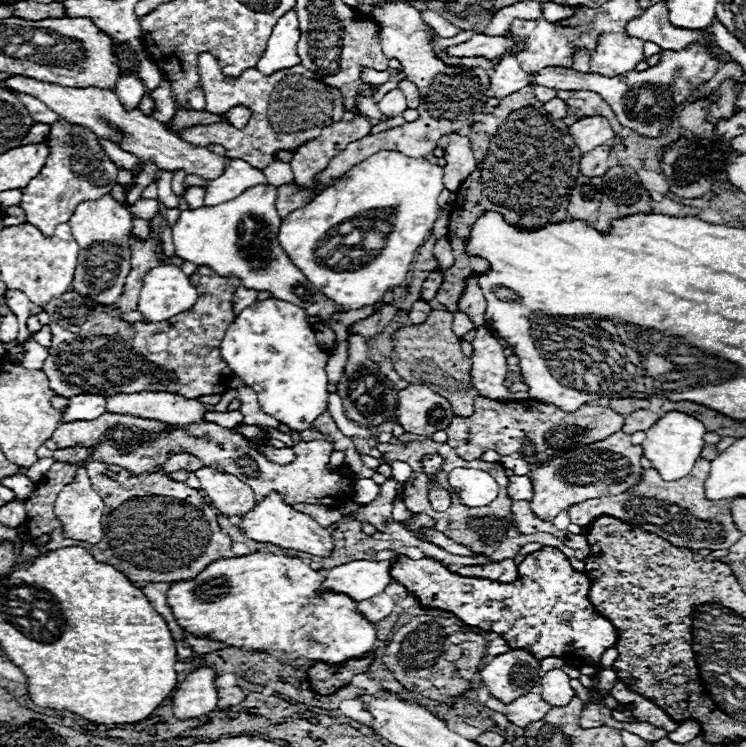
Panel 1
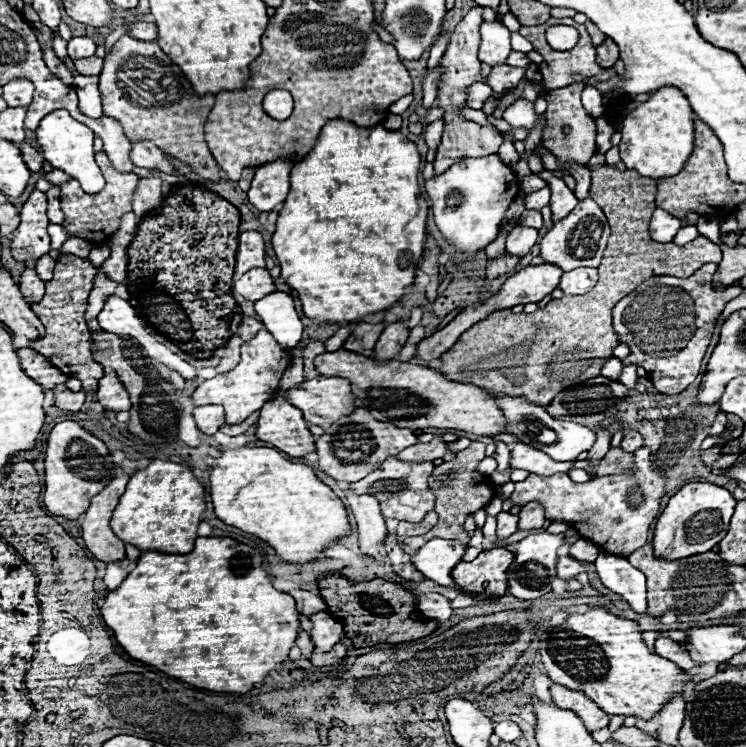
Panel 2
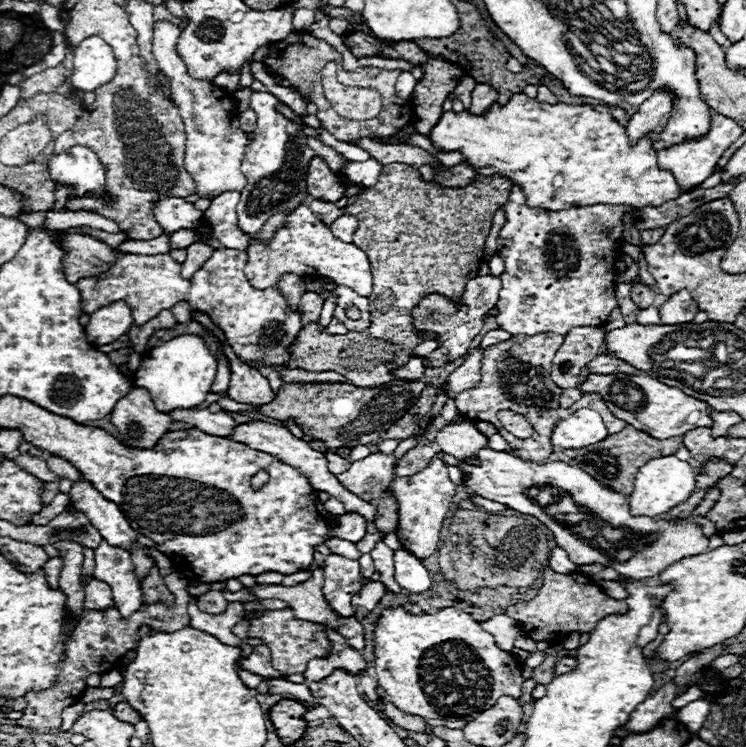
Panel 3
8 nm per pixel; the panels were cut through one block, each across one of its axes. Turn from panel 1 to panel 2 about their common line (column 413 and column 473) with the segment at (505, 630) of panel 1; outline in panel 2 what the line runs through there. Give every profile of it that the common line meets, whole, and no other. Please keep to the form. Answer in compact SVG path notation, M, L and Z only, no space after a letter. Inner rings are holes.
M492 548L480 552L472 562L458 562L452 576L462 592L490 594L500 598L506 592L506 570L514 562L506 548Z

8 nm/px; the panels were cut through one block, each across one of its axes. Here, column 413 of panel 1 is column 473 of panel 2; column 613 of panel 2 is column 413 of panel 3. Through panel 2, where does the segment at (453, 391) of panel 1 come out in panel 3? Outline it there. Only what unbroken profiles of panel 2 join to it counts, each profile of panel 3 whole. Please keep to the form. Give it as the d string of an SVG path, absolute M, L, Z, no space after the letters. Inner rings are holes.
M394 162L382 168L376 186L362 190L352 204L346 204L340 210L336 208L336 204L310 198L308 206L312 208L312 212L316 212L316 218L324 220L328 226L342 214L352 214L358 218L354 244L364 252L368 252L374 274L374 292L370 296L370 326L364 332L348 332L342 336L334 336L322 330L318 322L310 322L300 330L300 340L296 340L296 344L292 346L292 360L288 366L290 368L298 366L310 372L334 370L360 388L370 388L394 380L392 372L404 366L414 356L410 350L414 350L420 342L424 342L424 338L420 338L412 326L414 306L418 306L420 300L428 294L442 294L450 302L454 302L456 308L462 306L464 286L468 284L468 280L478 276L480 262L484 260L484 242L490 232L492 216L496 210L504 206L504 202L510 196L510 190L512 182L502 176L488 176L464 188L442 188L434 182L422 180L416 168Z

